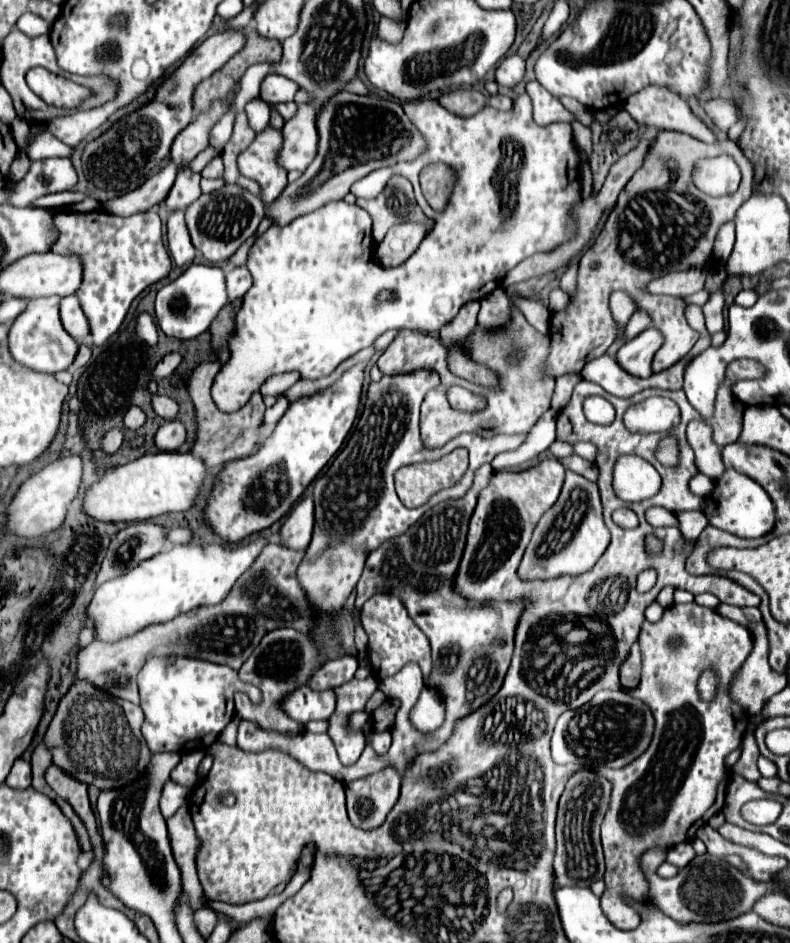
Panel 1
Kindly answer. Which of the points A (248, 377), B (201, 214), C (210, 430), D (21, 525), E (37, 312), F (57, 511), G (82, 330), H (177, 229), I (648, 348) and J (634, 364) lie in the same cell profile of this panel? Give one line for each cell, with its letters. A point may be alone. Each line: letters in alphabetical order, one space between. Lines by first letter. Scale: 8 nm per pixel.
A
B
C
D F
E
G
H
I J

